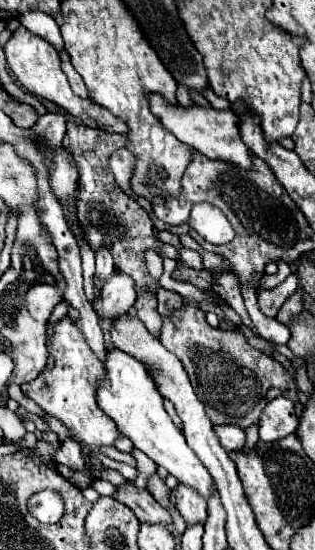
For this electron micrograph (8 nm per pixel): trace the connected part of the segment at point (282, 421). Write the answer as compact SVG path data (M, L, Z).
M285 396L273 398L259 420L259 438L265 442L273 442L279 438L285 438L287 434L295 432L299 426L293 402Z

